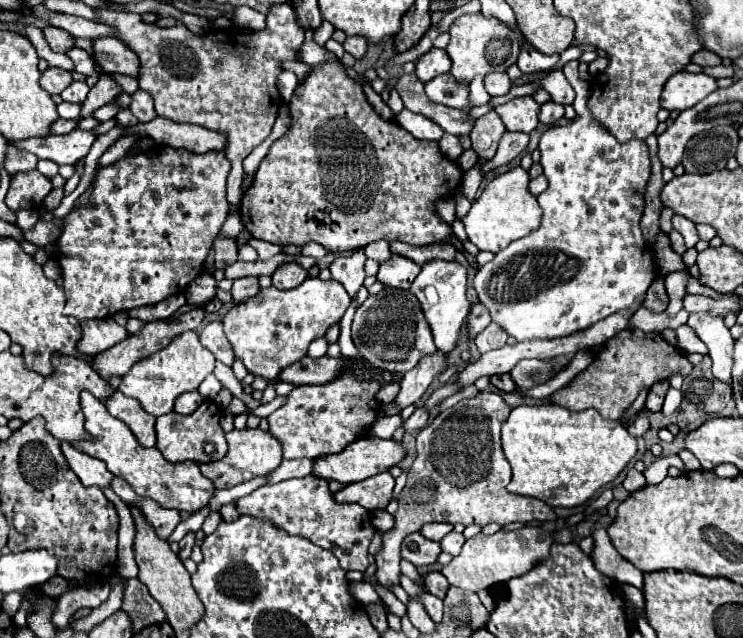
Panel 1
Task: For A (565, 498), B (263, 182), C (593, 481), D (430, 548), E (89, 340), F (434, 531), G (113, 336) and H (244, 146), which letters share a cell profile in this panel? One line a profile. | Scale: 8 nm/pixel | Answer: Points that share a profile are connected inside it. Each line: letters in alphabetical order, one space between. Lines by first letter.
A C
B
D
E G
F
H

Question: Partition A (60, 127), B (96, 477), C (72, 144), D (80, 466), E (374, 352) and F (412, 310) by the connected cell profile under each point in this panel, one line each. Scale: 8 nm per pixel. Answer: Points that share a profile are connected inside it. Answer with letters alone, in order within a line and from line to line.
A
B D
C
E F

